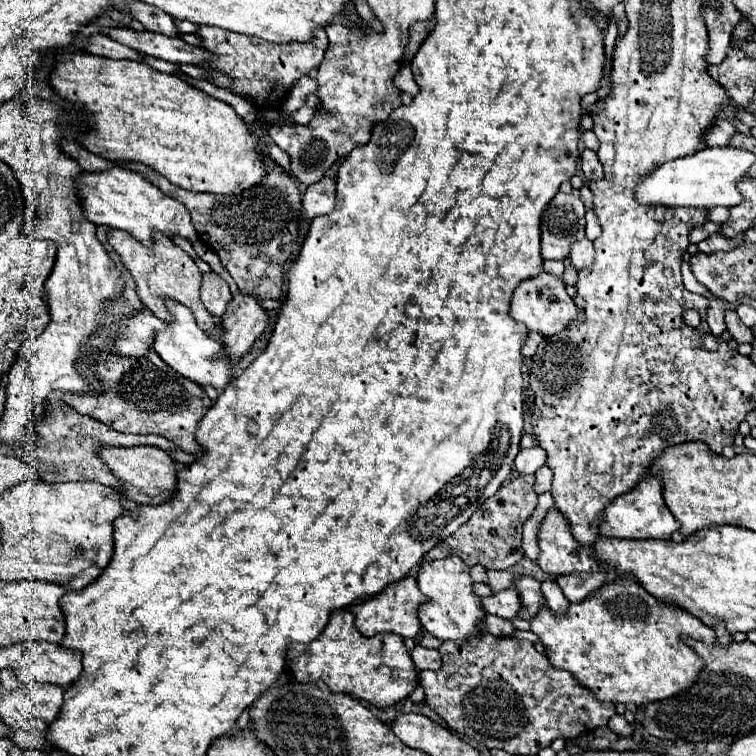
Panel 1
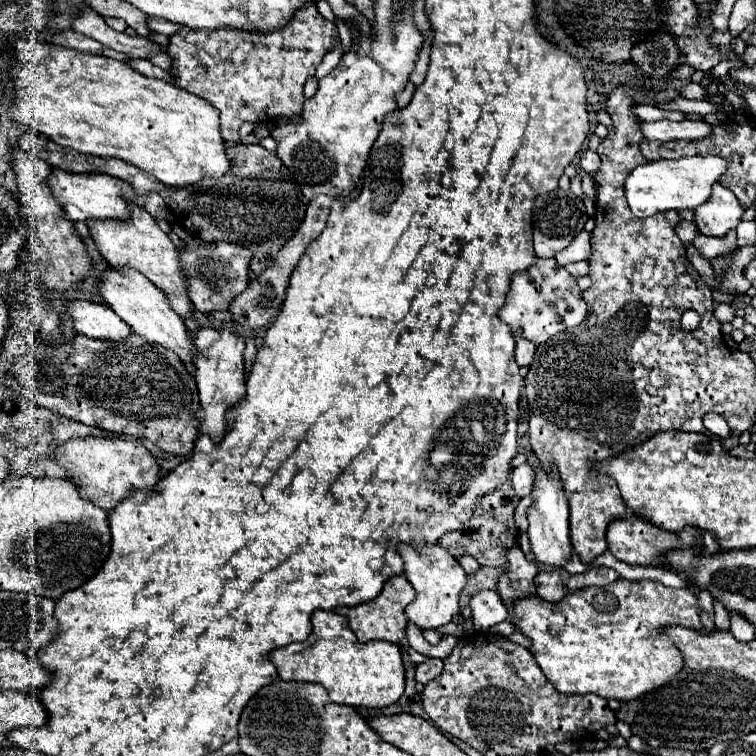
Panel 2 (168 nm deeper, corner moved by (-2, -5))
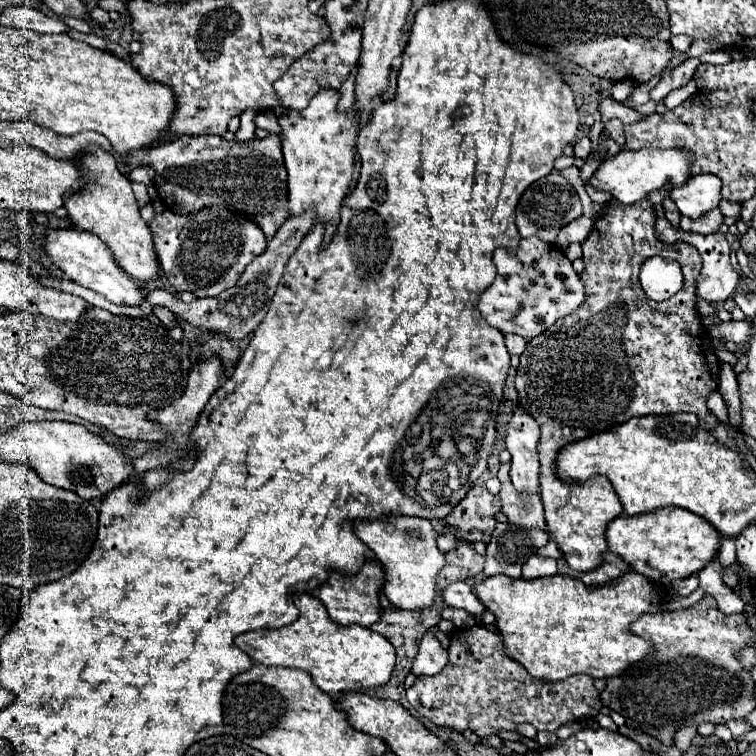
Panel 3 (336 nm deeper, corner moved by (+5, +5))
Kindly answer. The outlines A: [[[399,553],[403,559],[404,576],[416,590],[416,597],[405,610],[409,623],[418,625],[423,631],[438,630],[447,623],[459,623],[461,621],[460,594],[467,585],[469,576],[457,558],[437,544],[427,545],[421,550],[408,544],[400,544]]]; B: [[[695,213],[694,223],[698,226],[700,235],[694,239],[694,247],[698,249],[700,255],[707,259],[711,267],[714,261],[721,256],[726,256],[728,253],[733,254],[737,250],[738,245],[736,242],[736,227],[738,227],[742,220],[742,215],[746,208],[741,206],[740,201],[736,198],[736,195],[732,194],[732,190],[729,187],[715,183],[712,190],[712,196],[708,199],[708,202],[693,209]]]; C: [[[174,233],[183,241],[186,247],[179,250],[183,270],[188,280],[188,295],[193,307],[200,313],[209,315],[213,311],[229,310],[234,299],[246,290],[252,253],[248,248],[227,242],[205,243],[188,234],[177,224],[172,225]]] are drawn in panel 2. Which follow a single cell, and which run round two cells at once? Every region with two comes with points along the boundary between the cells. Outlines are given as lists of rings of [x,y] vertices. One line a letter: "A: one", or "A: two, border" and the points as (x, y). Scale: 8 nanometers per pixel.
A: one
B: two, border (735, 230), (731, 229), (724, 236), (720, 237), (701, 234)
C: one

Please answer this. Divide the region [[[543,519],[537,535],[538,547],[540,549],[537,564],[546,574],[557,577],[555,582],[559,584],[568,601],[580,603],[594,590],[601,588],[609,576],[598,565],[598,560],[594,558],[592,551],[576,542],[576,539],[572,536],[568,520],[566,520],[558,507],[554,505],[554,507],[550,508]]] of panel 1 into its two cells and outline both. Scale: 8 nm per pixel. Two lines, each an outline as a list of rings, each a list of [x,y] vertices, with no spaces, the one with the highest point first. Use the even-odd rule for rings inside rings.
[[[554,505],[554,507],[550,508],[543,519],[537,535],[540,549],[537,564],[546,574],[558,577],[568,573],[592,573],[603,570],[598,565],[598,560],[594,558],[592,551],[576,542],[576,539],[572,536],[568,520],[566,520],[558,507]]]
[[[604,570],[592,573],[568,573],[558,576],[555,582],[559,584],[568,601],[580,603],[594,590],[601,588],[608,577]]]

